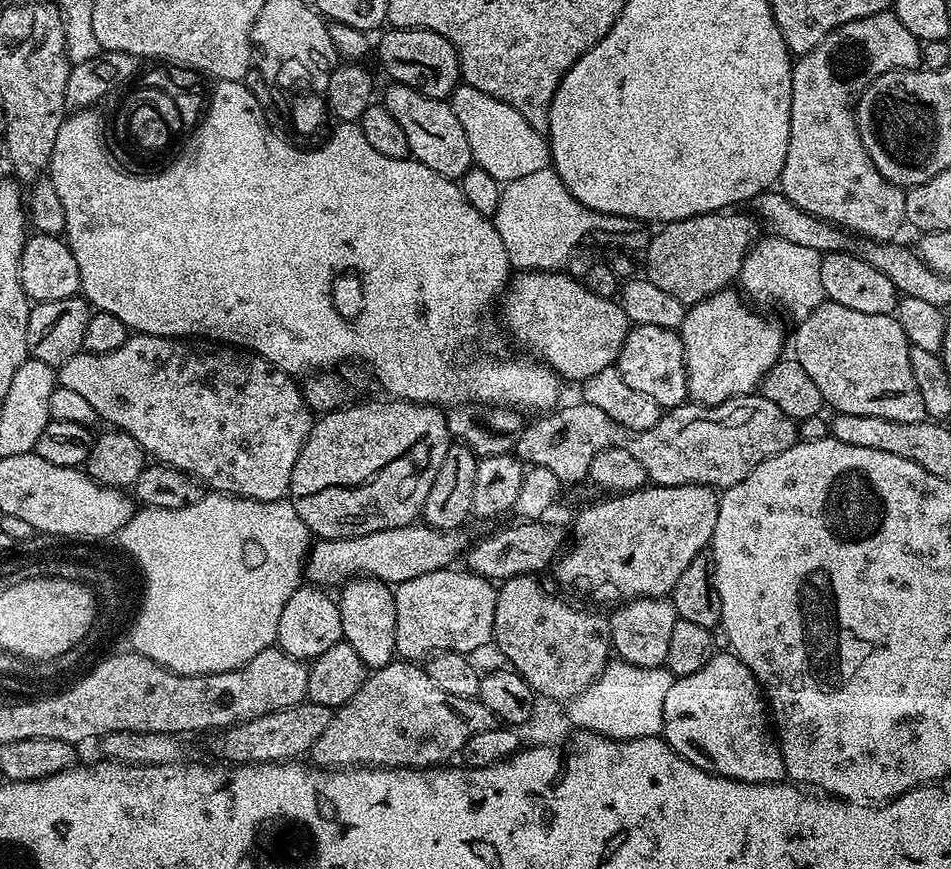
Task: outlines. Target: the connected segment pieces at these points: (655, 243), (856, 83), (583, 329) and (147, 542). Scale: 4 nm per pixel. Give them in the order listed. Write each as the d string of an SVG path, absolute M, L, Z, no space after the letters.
M744 210L707 212L694 218L675 220L663 225L659 230L653 231L652 241L642 253L642 259L644 259L643 275L654 286L666 290L668 294L673 295L678 302L685 306L697 304L699 300L713 296L716 292L725 291L731 285L728 283L731 280L733 283L739 277L742 262L758 239L757 221L747 211L745 211L746 213L740 211Z
M889 10L887 12L879 12L878 14L870 14L866 18L858 18L854 22L846 22L842 26L830 30L830 34L826 34L826 38L822 38L822 42L818 42L818 46L814 46L814 50L810 50L805 56L799 57L793 63L792 101L790 102L790 146L786 150L786 166L782 166L778 188L779 191L784 193L786 198L790 198L790 202L794 202L794 206L806 210L810 214L817 216L820 220L828 220L832 224L839 224L841 228L847 230L849 233L855 234L857 232L857 237L860 238L892 242L899 237L896 235L903 228L906 228L905 189L899 188L896 184L891 184L886 178L882 178L882 174L874 166L874 162L870 162L870 154L866 154L866 150L862 146L860 135L858 134L855 114L856 101L860 99L860 95L864 93L869 82L876 80L882 74L894 72L897 68L921 67L920 46L921 41L916 40L914 34L910 34L910 30L906 30L906 26L902 26L902 22L898 22L895 11Z
M557 270L513 275L504 292L506 320L515 338L532 350L541 363L555 369L557 376L583 382L615 365L630 323L615 299L590 294L583 282L566 273Z
M214 491L201 495L193 504L187 504L178 510L141 507L133 511L130 522L126 522L126 526L118 534L119 540L121 546L140 563L140 568L144 571L144 584L148 587L144 592L144 605L139 605L134 616L136 625L132 628L131 651L140 652L146 658L158 662L163 668L168 668L180 676L205 676L238 670L246 666L246 662L250 662L254 654L262 654L262 650L273 647L276 644L278 621L282 618L282 610L286 602L290 602L290 594L294 594L294 590L302 586L310 547L310 533L306 522L298 518L298 510L294 510L294 506L287 499L262 502L247 500L245 496L229 496L227 492Z

